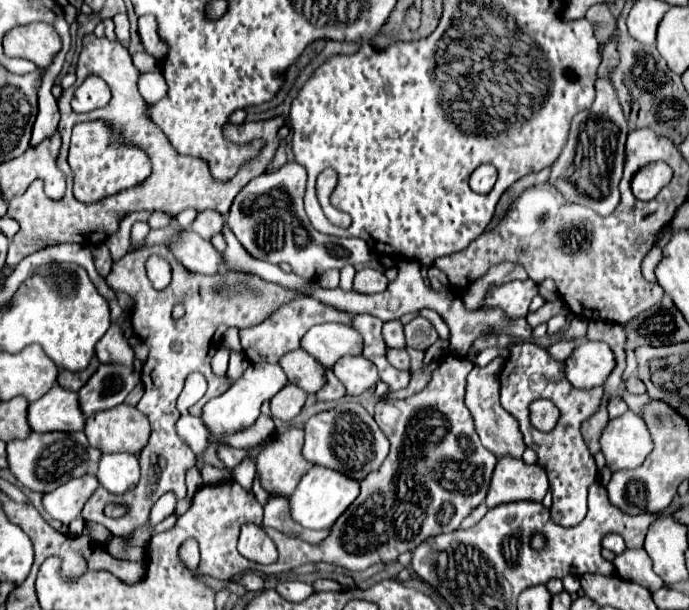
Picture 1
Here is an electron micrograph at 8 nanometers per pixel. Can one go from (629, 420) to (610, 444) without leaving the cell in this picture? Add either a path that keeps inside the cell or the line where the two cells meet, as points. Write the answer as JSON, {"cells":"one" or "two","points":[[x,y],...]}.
{"cells":"one","points":[[626,436]]}

